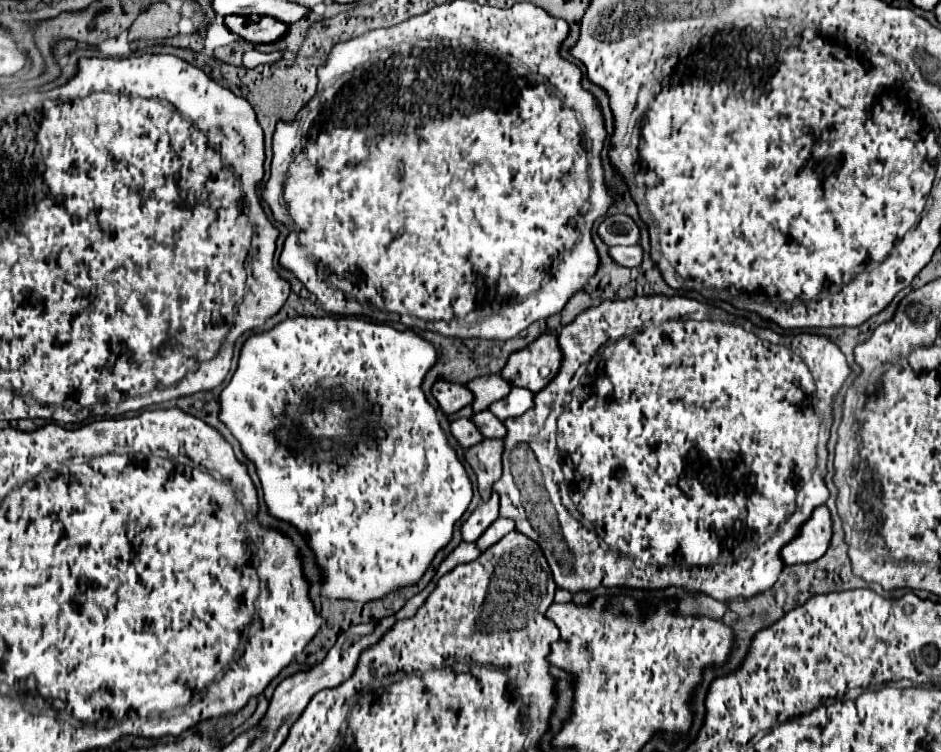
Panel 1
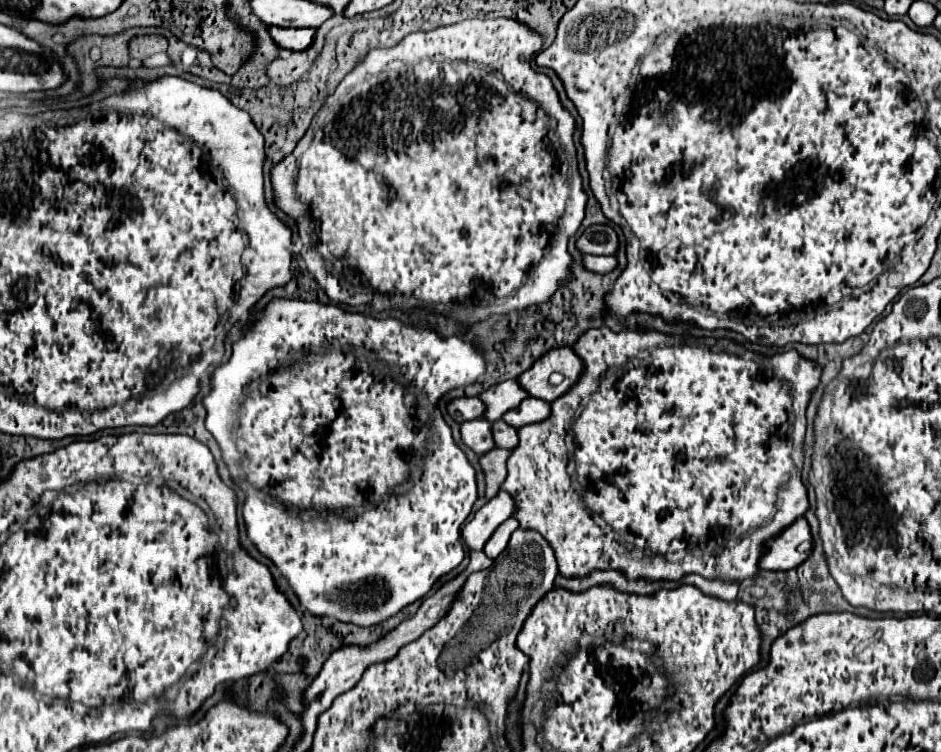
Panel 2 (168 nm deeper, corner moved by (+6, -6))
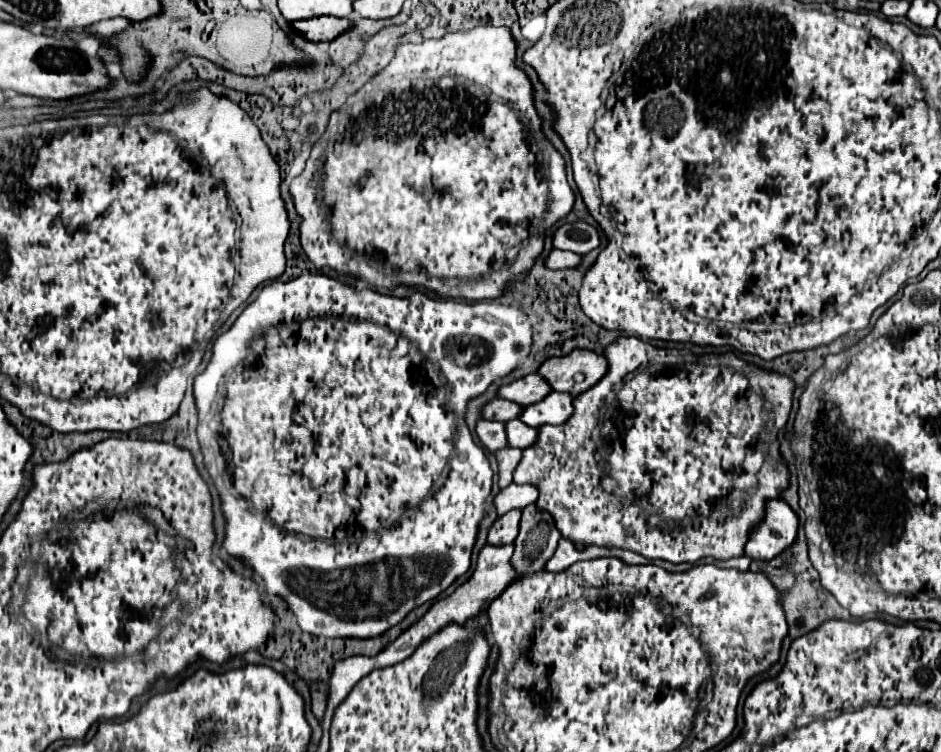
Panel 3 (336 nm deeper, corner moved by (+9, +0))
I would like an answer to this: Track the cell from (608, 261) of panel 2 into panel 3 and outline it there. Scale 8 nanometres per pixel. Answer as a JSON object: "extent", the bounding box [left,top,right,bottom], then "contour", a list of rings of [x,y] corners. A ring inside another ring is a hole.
{"extent":[546,249,584,269],"contour":[[[554,249],[554,251],[548,255],[548,259],[546,259],[546,267],[550,267],[550,269],[568,269],[568,267],[580,265],[582,259],[584,259],[584,257],[578,255],[578,253]]]}

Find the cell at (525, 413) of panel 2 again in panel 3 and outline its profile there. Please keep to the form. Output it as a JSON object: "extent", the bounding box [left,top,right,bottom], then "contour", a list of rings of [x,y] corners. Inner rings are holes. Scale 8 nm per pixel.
{"extent":[520,393,572,427],"contour":[[[548,393],[540,403],[532,403],[522,409],[520,421],[526,423],[528,427],[538,427],[538,425],[560,425],[572,415],[572,395],[564,393]]]}

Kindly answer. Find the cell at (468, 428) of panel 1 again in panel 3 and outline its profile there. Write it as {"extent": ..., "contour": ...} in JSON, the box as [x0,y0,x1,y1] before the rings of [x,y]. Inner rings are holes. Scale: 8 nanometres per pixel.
{"extent":[476,419,508,451],"contour":[[[480,419],[476,423],[476,435],[480,439],[480,443],[488,449],[488,451],[498,451],[504,449],[508,445],[506,441],[506,431],[504,431],[504,423],[500,421],[488,421],[488,419]]]}

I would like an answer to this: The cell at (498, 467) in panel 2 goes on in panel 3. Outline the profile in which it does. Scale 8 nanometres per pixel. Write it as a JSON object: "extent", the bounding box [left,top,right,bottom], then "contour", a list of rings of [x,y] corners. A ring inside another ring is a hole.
{"extent":[496,447,522,489],"contour":[[[504,447],[502,451],[496,451],[496,461],[498,461],[498,485],[500,489],[508,487],[512,483],[512,471],[516,469],[516,463],[520,461],[522,451],[514,447]]]}

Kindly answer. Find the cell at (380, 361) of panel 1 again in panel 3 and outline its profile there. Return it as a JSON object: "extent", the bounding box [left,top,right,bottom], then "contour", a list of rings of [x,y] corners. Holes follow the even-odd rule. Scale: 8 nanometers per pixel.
{"extent":[194,273,532,639],"contour":[[[318,273],[300,275],[288,283],[272,281],[264,285],[256,301],[250,303],[236,319],[236,323],[216,339],[212,349],[212,359],[206,371],[196,375],[194,379],[194,397],[200,417],[198,437],[200,437],[206,467],[210,473],[214,473],[214,483],[222,497],[222,509],[228,521],[224,549],[230,555],[246,561],[264,579],[266,591],[286,599],[290,609],[298,617],[298,625],[312,635],[368,639],[384,633],[388,627],[394,627],[412,609],[434,599],[438,593],[450,587],[470,567],[472,545],[476,541],[478,523],[484,513],[482,509],[484,499],[490,495],[490,487],[492,487],[492,469],[484,451],[478,445],[474,445],[472,435],[464,423],[464,405],[470,397],[484,393],[492,381],[516,369],[530,355],[530,345],[532,345],[532,327],[528,317],[518,307],[502,305],[498,301],[478,301],[478,303],[464,303],[452,299],[444,301],[444,299],[424,297],[424,293],[420,291],[412,293],[410,297],[398,299],[398,297],[382,295],[374,289],[354,291]],[[214,415],[218,415],[220,419],[220,427],[216,431],[210,427],[210,419]],[[446,467],[448,467],[448,475],[444,483],[434,493],[430,493],[432,483]],[[274,493],[282,495],[280,499],[282,505],[278,507],[274,507]],[[328,523],[348,523],[346,537],[328,539],[328,535],[332,535],[332,527],[328,527]]]}

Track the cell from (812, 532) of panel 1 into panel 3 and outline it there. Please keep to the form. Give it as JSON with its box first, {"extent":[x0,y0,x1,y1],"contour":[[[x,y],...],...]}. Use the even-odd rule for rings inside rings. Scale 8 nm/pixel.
{"extent":[746,501,798,561],"contour":[[[768,501],[762,523],[758,523],[750,533],[750,539],[746,543],[746,555],[760,561],[774,559],[796,543],[798,523],[798,515],[786,501]]]}

